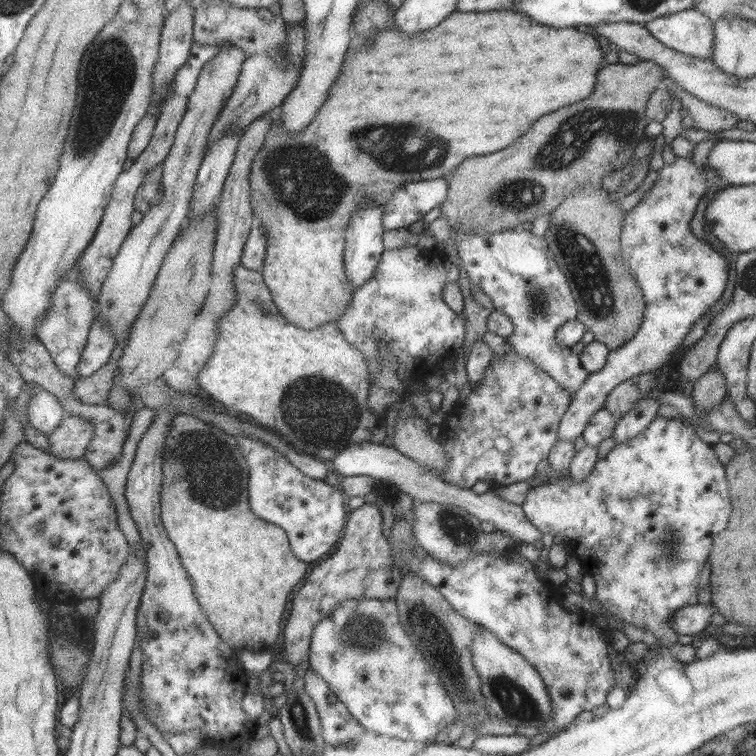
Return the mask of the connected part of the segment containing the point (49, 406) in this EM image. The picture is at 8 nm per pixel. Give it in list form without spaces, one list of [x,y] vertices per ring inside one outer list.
[[[34,384],[29,399],[26,409],[28,423],[45,435],[52,433],[65,418],[64,409],[60,406],[57,397]]]

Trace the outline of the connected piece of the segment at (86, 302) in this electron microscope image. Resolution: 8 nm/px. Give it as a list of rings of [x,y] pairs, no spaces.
[[[77,262],[63,274],[57,288],[51,292],[49,301],[51,304],[49,304],[49,310],[45,312],[43,320],[35,324],[35,335],[47,350],[57,369],[71,381],[76,381],[80,376],[78,374],[80,353],[84,350],[96,306],[93,296],[79,284],[79,264]]]

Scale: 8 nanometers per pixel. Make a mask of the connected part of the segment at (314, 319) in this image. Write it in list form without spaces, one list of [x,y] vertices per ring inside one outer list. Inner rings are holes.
[[[507,8],[483,12],[453,11],[437,26],[415,36],[403,36],[405,34],[397,32],[393,20],[389,20],[387,28],[373,37],[352,35],[339,74],[329,86],[327,98],[319,104],[313,120],[289,139],[281,130],[277,117],[280,109],[277,107],[265,141],[253,156],[249,168],[249,204],[255,221],[267,235],[259,272],[277,310],[293,326],[309,329],[335,323],[351,302],[354,290],[343,269],[343,238],[357,206],[361,207],[367,201],[383,206],[393,189],[405,181],[431,180],[437,175],[445,178],[465,158],[491,154],[507,147],[527,132],[539,116],[587,98],[595,86],[599,68],[606,65],[603,60],[605,52],[601,51],[597,37],[591,32],[574,27],[548,27]],[[369,134],[377,142],[375,148],[367,148]]]

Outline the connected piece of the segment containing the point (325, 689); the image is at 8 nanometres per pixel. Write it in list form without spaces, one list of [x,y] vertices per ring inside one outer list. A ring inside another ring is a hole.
[[[308,668],[303,676],[303,690],[313,699],[319,722],[321,722],[321,736],[325,743],[329,745],[343,744],[361,736],[365,732],[364,728],[349,714],[346,706],[337,700],[325,681],[317,676],[311,668]]]

